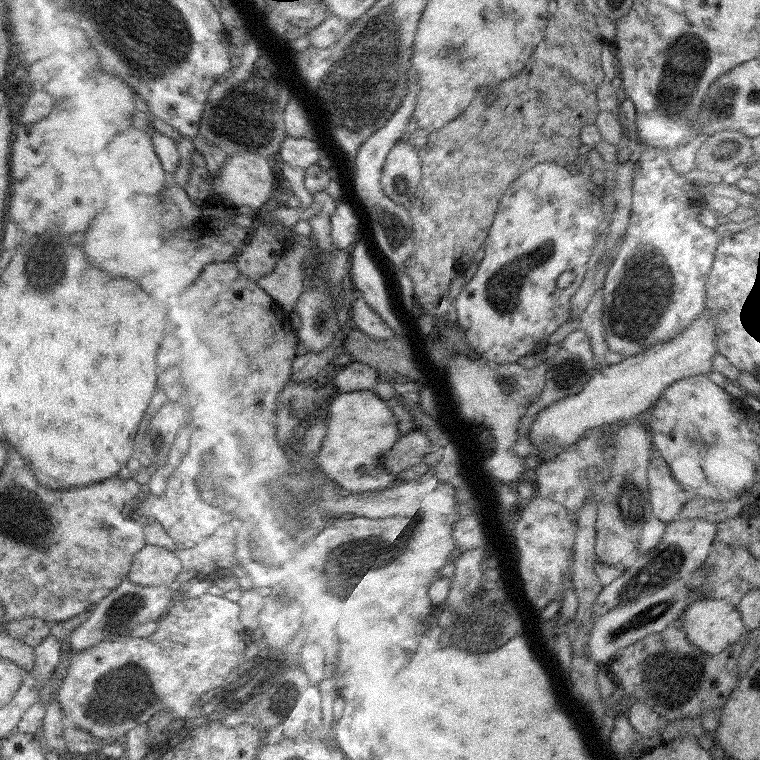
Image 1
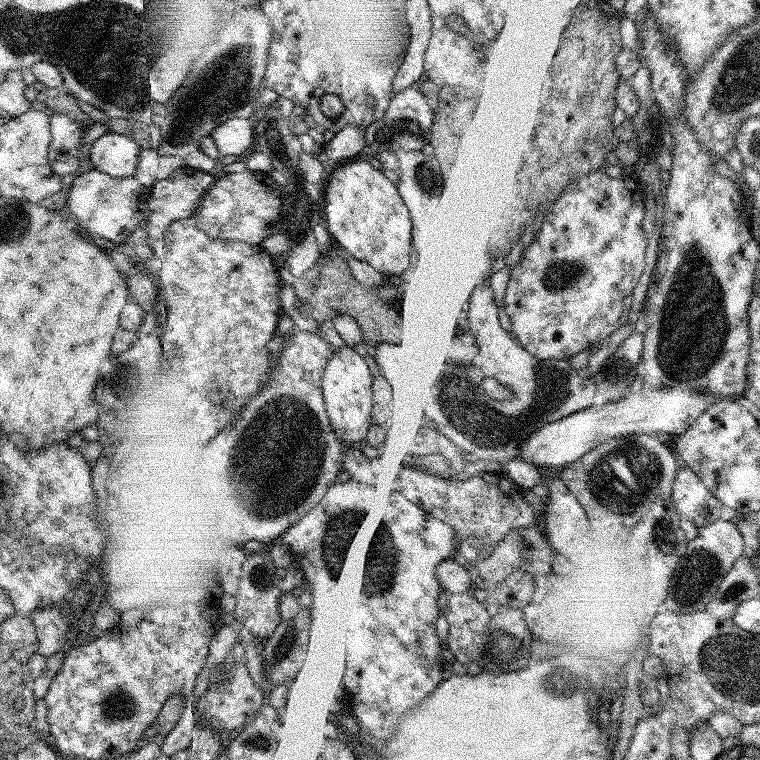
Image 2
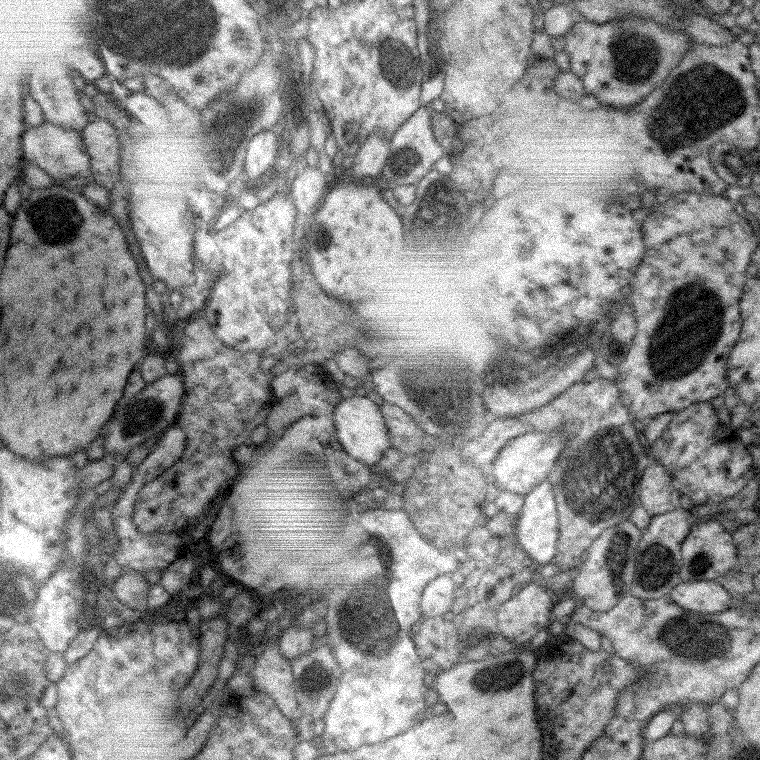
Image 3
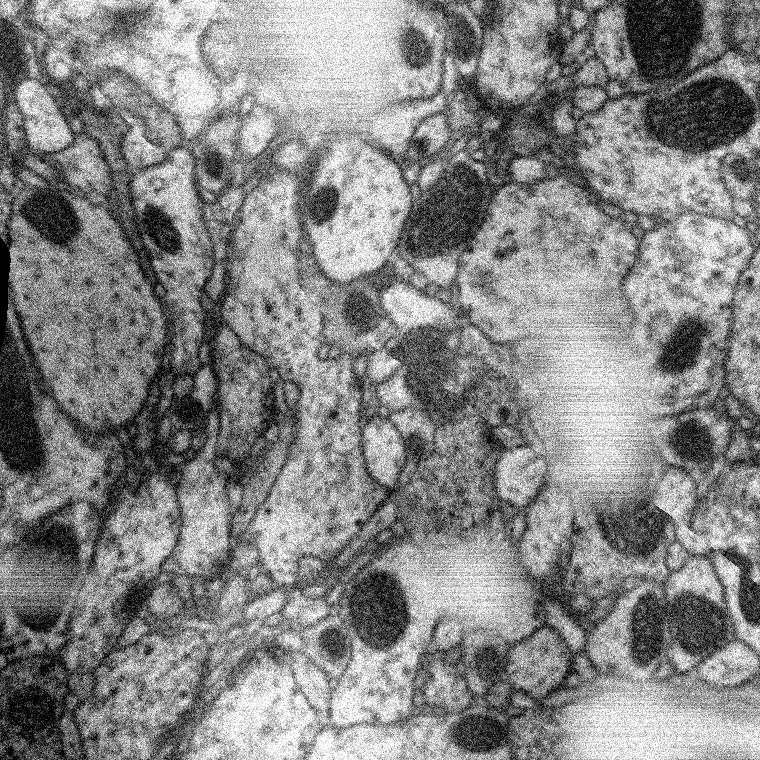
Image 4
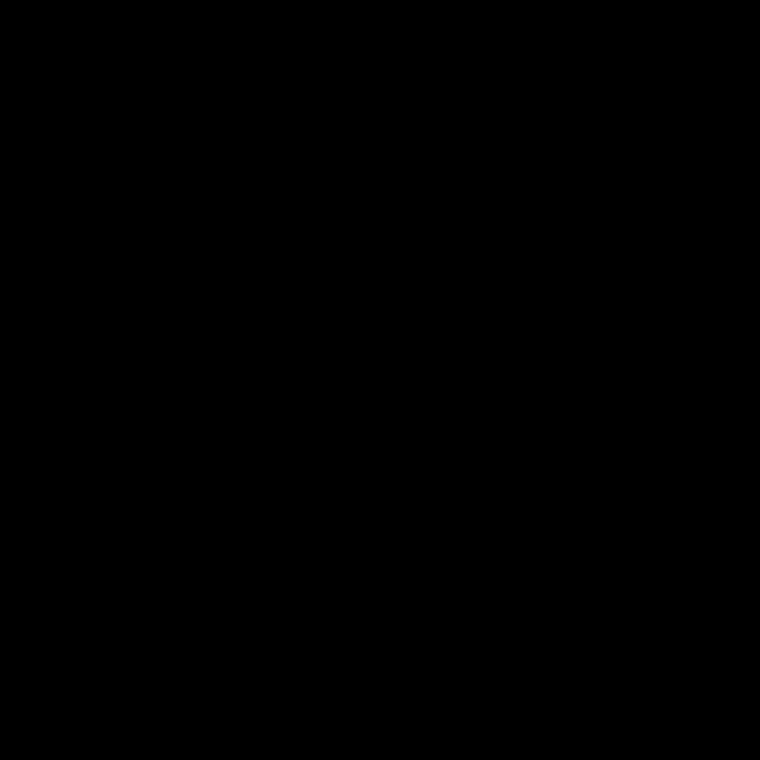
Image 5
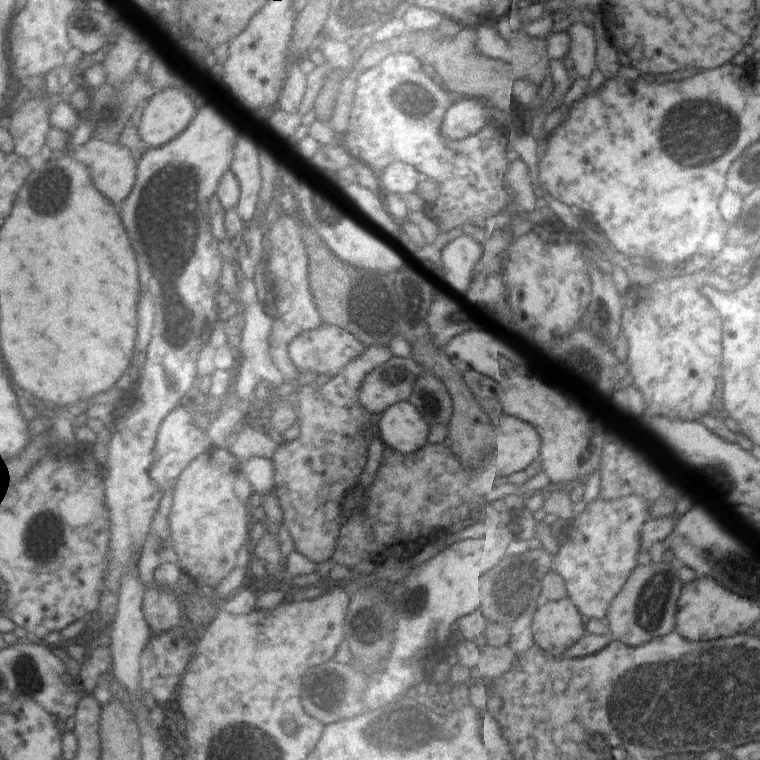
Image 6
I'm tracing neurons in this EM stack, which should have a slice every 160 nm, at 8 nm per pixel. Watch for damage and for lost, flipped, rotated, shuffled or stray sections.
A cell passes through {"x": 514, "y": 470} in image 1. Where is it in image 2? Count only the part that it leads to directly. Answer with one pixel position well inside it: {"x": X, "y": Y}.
{"x": 491, "y": 429}

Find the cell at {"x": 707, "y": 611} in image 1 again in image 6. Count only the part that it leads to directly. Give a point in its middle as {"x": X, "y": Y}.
{"x": 703, "y": 612}

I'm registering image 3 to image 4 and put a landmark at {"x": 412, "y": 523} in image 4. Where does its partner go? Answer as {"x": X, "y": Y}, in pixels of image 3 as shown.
{"x": 407, "y": 503}

